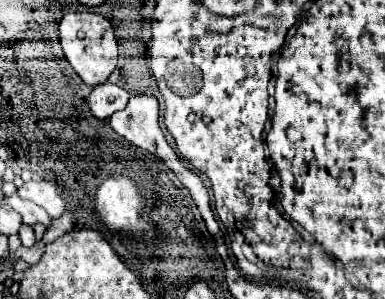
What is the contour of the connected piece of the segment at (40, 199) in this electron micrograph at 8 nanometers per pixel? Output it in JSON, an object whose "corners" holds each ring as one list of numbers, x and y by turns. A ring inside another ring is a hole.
{"corners":[[28,181,18,189,18,195,22,199,34,201,36,205,44,207,48,215,54,219,60,217,60,213,66,209,66,203,60,197,58,189,54,187,54,183,48,183,48,181]]}

